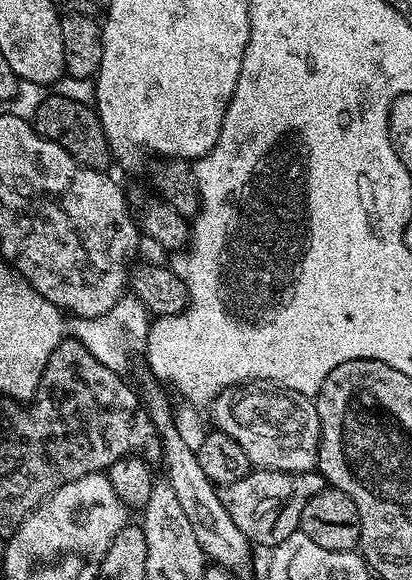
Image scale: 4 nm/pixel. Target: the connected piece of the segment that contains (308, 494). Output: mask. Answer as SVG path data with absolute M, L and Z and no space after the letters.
M255 468L241 480L222 487L219 490L219 499L225 504L225 512L233 516L233 524L241 528L248 542L256 547L274 548L291 533L299 530L305 504L309 504L309 500L313 500L313 496L317 496L317 492L323 489L325 479L315 470Z

